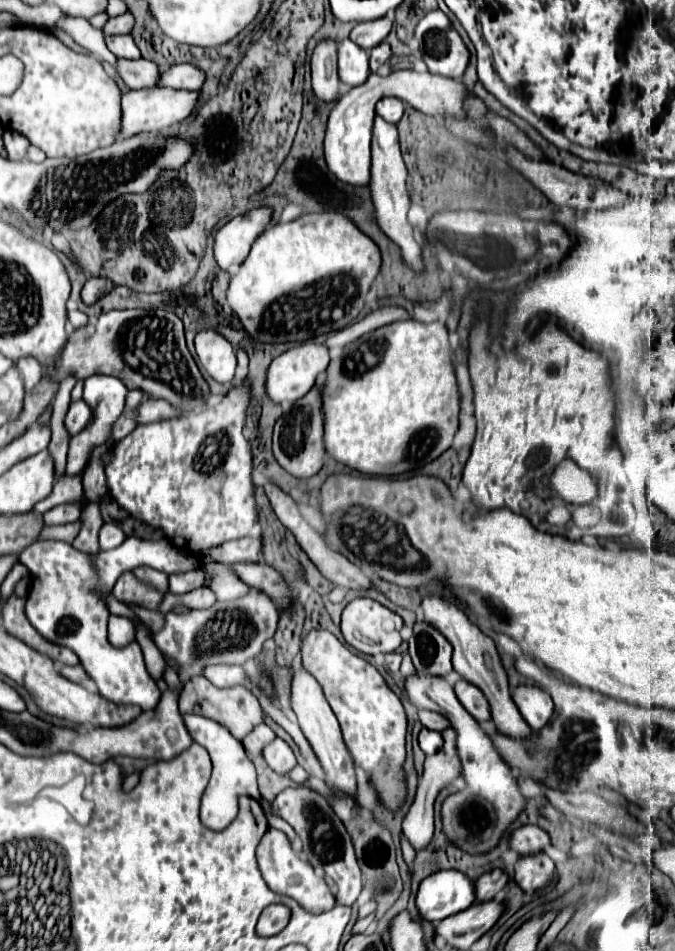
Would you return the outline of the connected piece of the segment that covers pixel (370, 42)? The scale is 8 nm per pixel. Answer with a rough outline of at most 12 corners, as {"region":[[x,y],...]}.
{"region":[[388,16],[356,24],[350,40],[370,50],[392,30]]}

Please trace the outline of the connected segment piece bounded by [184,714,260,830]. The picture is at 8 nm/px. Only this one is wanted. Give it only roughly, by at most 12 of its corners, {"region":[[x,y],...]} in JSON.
{"region":[[184,714],[214,764],[200,820],[224,830],[260,798],[254,764],[218,722]]}

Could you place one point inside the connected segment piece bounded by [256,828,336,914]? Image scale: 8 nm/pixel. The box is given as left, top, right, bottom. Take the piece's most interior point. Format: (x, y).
(282, 870)

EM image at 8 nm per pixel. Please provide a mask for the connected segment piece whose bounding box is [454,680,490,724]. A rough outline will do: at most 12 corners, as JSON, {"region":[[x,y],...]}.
{"region":[[458,680],[460,704],[482,724],[490,720],[484,694],[470,682]]}

